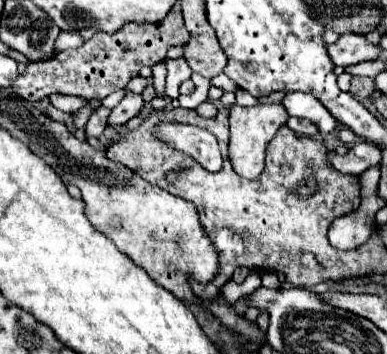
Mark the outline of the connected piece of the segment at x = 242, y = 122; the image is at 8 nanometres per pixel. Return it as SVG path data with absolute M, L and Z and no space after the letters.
M280 102L276 104L256 104L250 108L232 106L230 110L230 162L238 176L242 178L258 178L264 170L266 146L276 136L280 126L284 126L288 114Z

